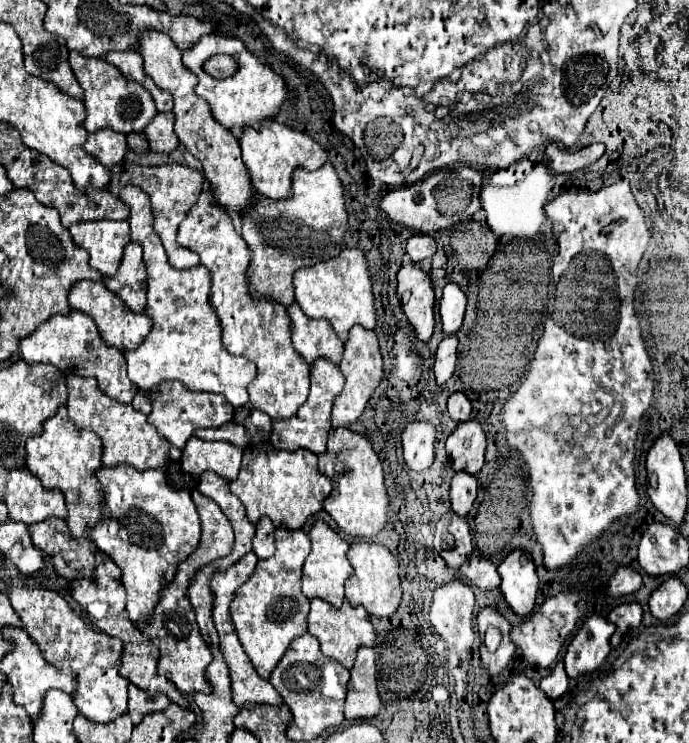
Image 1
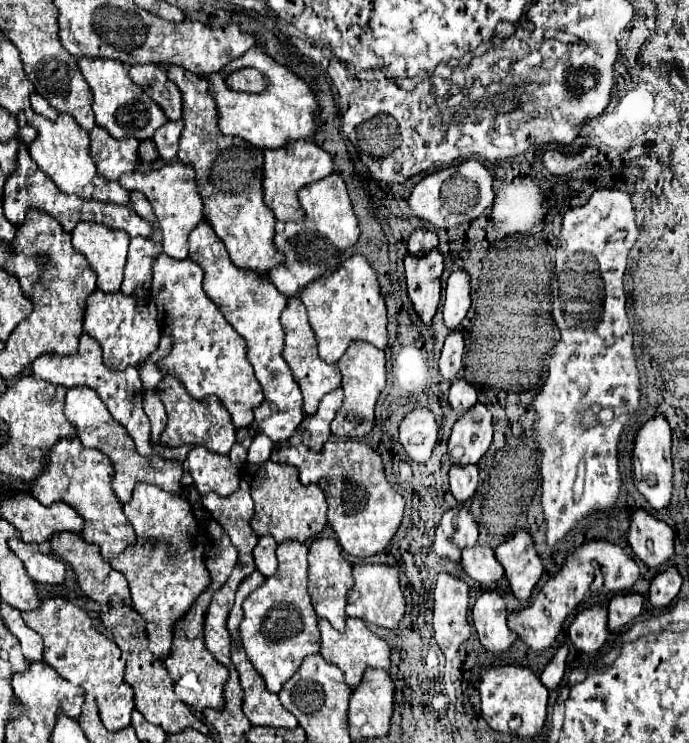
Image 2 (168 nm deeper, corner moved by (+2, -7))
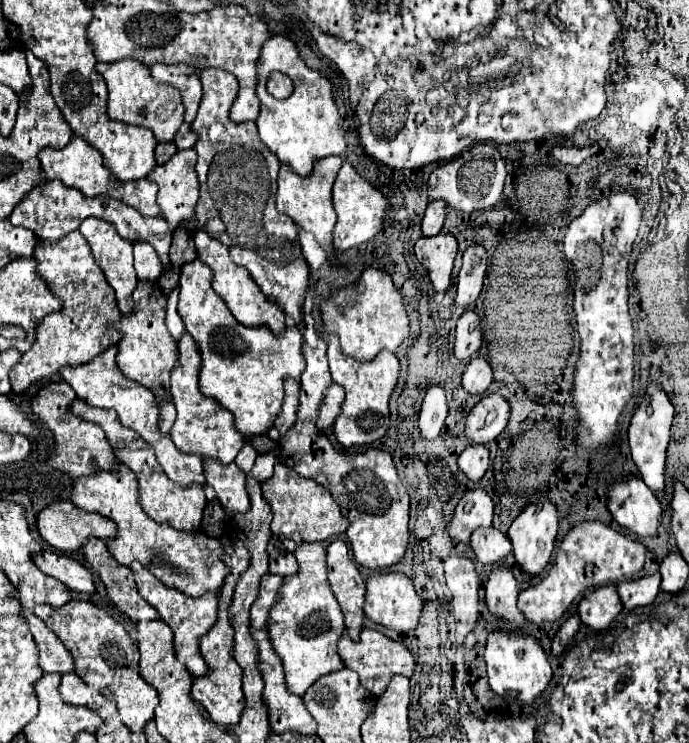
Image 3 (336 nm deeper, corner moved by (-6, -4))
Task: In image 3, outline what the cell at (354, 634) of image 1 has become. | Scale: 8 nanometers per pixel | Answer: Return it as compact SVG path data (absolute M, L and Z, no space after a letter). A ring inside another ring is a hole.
M363 629L359 641L353 641L353 639L349 639L347 633L343 633L339 639L339 655L345 661L345 665L359 675L361 685L367 691L371 691L375 697L383 695L383 691L387 689L393 675L411 677L415 671L415 665L417 665L415 657L403 643L395 643L389 637L385 637L383 633L371 631L371 629Z

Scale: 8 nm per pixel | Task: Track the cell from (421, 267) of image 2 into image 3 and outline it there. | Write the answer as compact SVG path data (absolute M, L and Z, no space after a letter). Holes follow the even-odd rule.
M439 233L435 237L421 237L415 243L415 255L421 259L429 273L435 291L447 291L451 283L453 257L457 255L457 239L449 233Z

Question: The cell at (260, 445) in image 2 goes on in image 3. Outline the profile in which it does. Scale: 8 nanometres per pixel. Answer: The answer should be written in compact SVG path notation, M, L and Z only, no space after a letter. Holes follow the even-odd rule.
M265 453L265 455L259 455L253 469L251 469L251 477L257 479L259 483L271 479L273 475L273 465L275 465L275 455L273 453Z

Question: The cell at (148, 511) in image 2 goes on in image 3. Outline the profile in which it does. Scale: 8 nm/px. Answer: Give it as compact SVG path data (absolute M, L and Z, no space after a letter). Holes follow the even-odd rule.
M135 563L131 567L133 575L135 575L135 583L139 589L139 595L159 611L161 619L171 627L173 635L175 635L175 655L179 661L185 663L185 667L195 675L195 677L205 677L209 675L209 667L201 657L199 651L199 639L203 635L207 635L209 627L213 627L215 619L217 619L217 597L215 595L203 595L203 597L187 597L185 593L179 593L175 589L167 589L163 587L163 583L159 583L159 579L155 579L155 575L151 575L145 567L141 567L139 563Z

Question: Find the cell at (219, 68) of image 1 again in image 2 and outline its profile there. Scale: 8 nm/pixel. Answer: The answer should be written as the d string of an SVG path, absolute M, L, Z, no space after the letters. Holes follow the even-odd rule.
M243 68L243 70L231 72L227 74L225 82L229 90L241 90L241 92L263 92L267 84L265 76L255 68Z

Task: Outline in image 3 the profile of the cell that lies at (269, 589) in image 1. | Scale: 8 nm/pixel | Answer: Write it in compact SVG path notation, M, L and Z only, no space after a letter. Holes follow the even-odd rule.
M301 543L295 557L299 563L299 573L285 577L281 587L281 603L271 609L269 635L277 655L283 661L287 689L293 695L303 695L317 679L345 667L337 653L337 641L345 631L345 619L327 581L323 543Z

